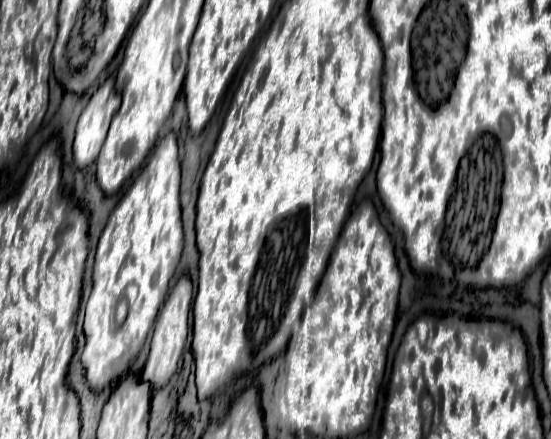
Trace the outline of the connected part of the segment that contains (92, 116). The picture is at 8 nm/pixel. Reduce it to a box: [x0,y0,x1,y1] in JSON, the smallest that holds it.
[73,77,121,171]

